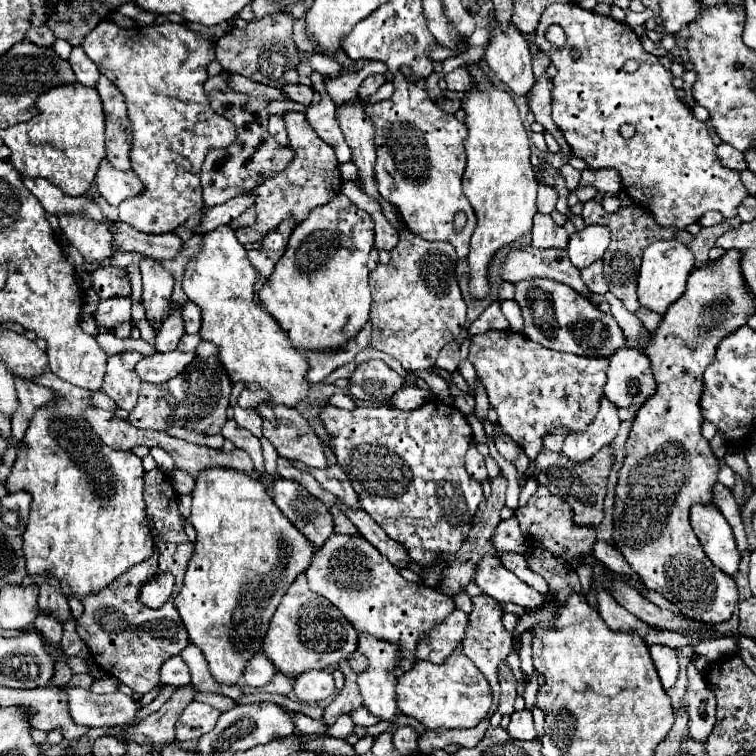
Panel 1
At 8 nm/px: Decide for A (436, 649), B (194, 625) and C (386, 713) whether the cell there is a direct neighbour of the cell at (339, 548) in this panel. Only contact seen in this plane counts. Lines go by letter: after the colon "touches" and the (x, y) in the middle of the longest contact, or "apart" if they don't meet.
A: touches (430, 631)
B: touches (311, 560)
C: touches (383, 639)

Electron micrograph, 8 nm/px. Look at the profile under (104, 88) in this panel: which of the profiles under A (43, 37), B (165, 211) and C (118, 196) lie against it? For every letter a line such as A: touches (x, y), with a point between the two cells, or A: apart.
A: apart
B: touches (126, 111)
C: touches (115, 165)

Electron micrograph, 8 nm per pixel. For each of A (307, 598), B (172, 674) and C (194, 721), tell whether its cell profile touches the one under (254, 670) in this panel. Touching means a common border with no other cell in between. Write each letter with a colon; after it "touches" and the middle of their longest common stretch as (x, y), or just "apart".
A: touches (269, 659)
B: apart
C: apart

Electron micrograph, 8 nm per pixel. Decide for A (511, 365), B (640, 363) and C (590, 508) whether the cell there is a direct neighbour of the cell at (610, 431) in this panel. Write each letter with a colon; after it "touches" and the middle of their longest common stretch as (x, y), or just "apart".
A: touches (591, 419)
B: touches (611, 401)
C: touches (584, 460)

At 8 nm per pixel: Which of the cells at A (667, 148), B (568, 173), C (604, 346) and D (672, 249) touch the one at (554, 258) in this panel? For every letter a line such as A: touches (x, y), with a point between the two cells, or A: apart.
A: apart
B: apart
C: touches (556, 281)
D: apart

